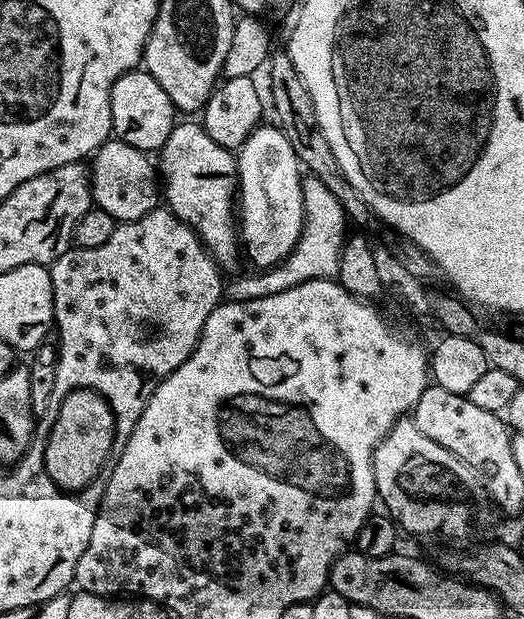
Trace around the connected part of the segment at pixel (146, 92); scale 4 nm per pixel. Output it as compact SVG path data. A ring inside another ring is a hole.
M144 70L125 72L113 83L111 90L111 122L113 136L127 146L135 146L139 151L153 154L167 142L175 123L175 109L167 90L151 78Z

